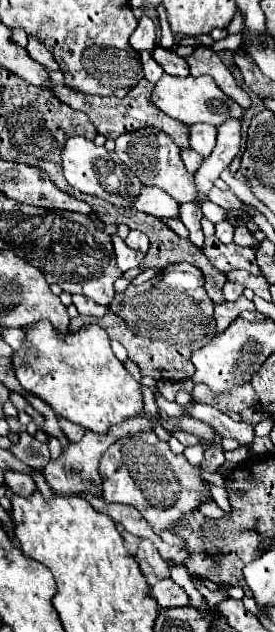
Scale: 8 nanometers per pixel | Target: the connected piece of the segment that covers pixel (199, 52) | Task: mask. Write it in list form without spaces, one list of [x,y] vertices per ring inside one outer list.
[[[199,46],[193,50],[191,56],[185,58],[191,74],[209,74],[213,76],[213,80],[217,82],[217,86],[233,100],[237,100],[243,108],[251,106],[249,94],[245,90],[241,90],[233,78],[233,74],[229,72],[229,68],[221,62],[221,58],[217,56],[217,52],[213,52],[213,48],[209,46]]]

